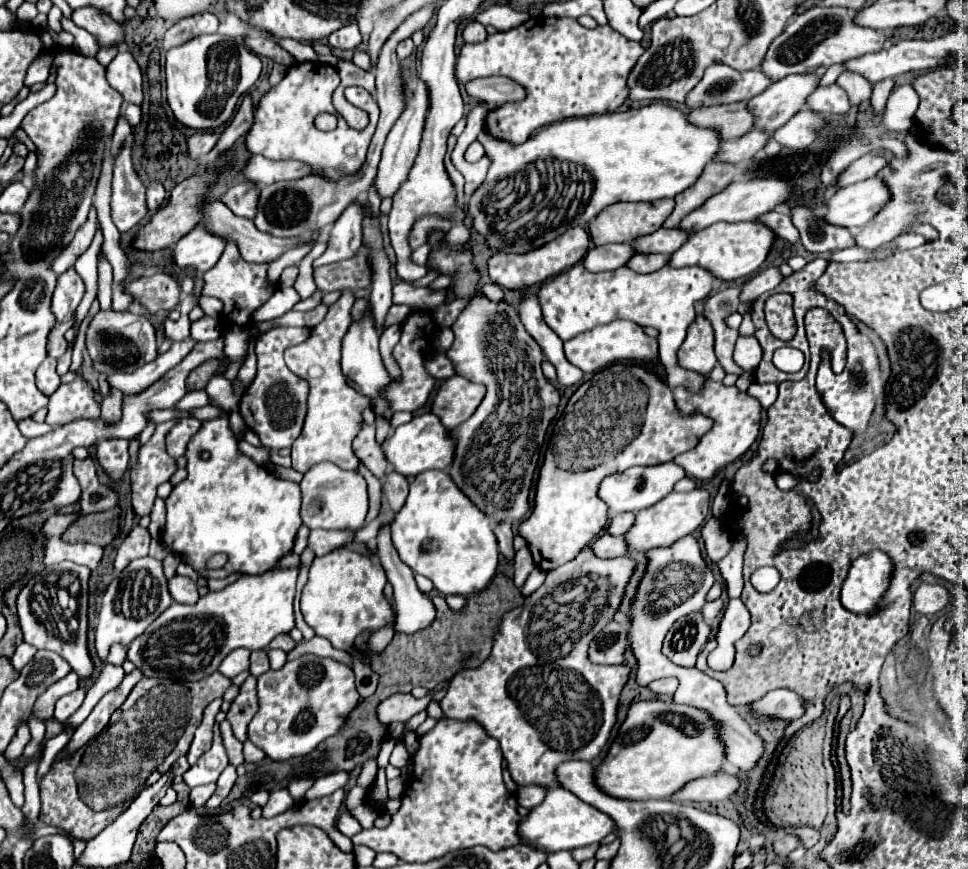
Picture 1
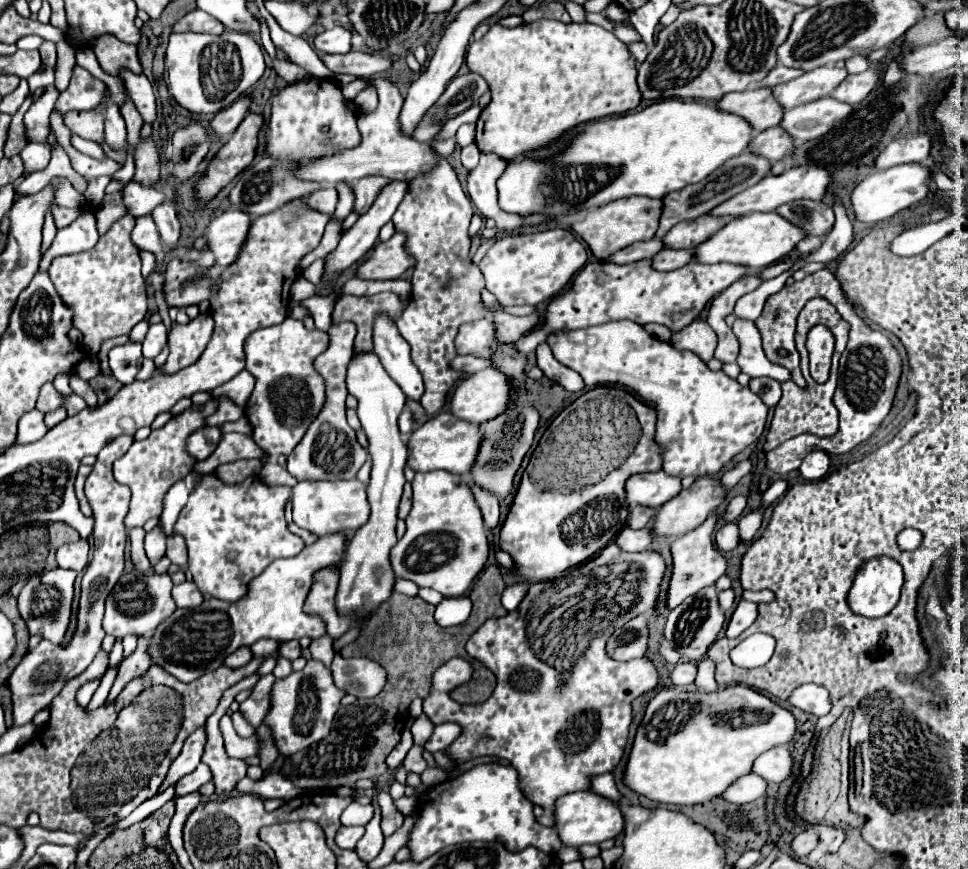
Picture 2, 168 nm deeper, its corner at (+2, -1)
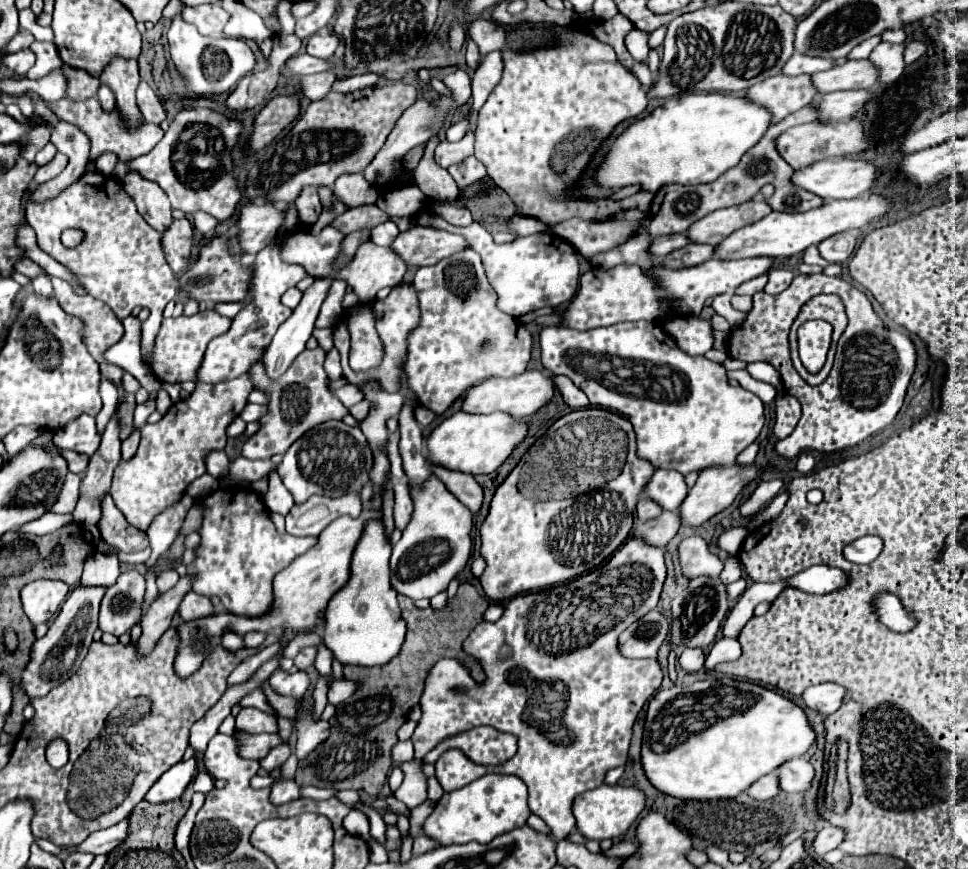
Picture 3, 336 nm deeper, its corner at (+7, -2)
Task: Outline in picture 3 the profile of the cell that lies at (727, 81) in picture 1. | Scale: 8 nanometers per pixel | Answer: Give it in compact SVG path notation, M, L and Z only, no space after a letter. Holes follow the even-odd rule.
M793 54L787 64L783 66L783 74L785 76L799 76L799 74L813 74L813 72L821 72L833 66L833 60L825 60L825 58L811 58L811 56L801 56L801 54Z

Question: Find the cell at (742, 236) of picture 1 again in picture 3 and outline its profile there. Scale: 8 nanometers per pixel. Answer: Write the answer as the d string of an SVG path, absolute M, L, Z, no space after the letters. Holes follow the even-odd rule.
M863 194L859 198L851 200L833 200L823 204L821 208L815 208L811 212L803 214L785 214L785 212L771 212L763 216L761 220L735 230L731 236L727 236L721 244L715 248L715 256L721 260L739 260L739 258L755 258L755 256L767 256L767 258L787 258L793 254L803 252L811 244L819 244L821 240L845 232L849 228L863 228L865 224L873 222L875 218L883 216L891 208L889 200L875 194Z

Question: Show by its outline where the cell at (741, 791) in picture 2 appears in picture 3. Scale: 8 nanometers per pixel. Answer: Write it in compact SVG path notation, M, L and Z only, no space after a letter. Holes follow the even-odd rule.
M767 774L765 778L759 778L757 782L753 782L751 788L745 790L745 794L751 796L753 800L771 800L777 792L779 792L779 784L775 774Z

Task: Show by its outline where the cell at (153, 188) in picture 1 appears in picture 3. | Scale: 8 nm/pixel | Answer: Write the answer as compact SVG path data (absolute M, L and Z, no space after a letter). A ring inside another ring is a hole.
M187 218L173 220L171 226L161 232L161 248L165 254L167 264L175 272L175 276L181 276L191 260L191 246L193 246L193 226Z

